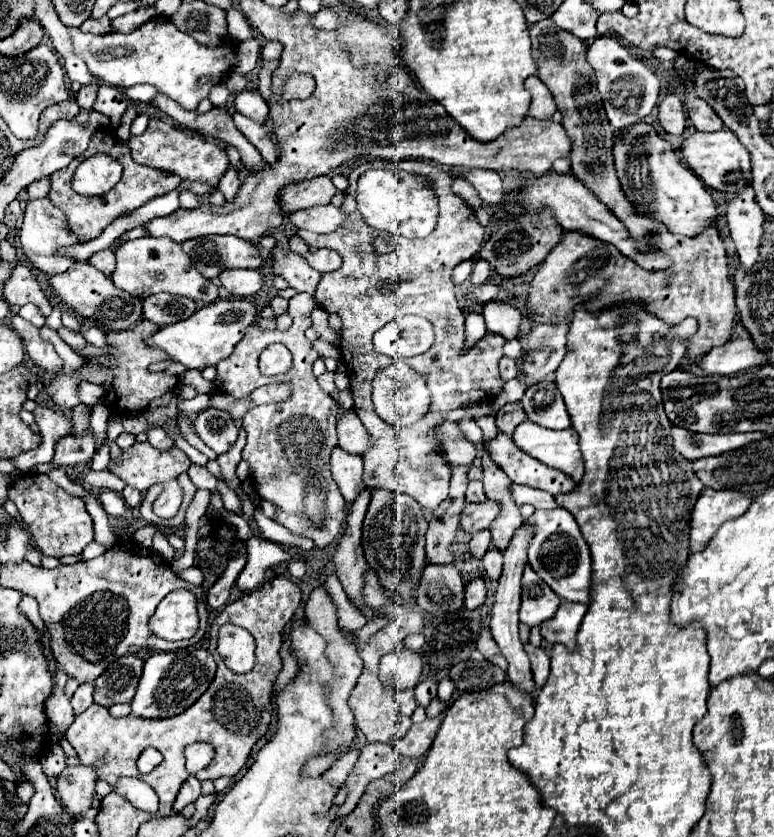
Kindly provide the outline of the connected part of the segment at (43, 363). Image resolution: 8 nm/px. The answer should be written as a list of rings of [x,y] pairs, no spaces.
[[[18,315],[11,318],[12,328],[24,340],[25,349],[34,364],[38,364],[46,372],[60,372],[62,360],[58,358],[54,346],[40,336],[39,329]]]

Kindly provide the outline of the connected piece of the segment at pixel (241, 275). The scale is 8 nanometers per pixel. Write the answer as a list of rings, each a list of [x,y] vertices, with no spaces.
[[[224,270],[218,278],[222,286],[238,298],[250,298],[264,286],[264,276],[258,270]]]

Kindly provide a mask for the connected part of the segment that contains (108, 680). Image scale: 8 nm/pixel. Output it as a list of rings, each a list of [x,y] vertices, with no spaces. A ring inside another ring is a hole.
[[[126,654],[112,662],[94,682],[94,702],[100,706],[114,706],[134,698],[144,660],[136,654]]]

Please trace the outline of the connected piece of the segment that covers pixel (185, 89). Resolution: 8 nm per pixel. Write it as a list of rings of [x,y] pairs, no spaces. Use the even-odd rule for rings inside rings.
[[[162,16],[148,20],[130,34],[108,32],[94,36],[84,34],[78,28],[70,28],[70,36],[74,40],[74,52],[78,52],[78,56],[86,62],[92,76],[118,88],[130,88],[142,82],[152,84],[162,94],[178,102],[184,110],[196,110],[198,104],[208,98],[210,88],[218,86],[232,70],[236,58],[236,50],[230,42],[220,46],[198,44],[194,38],[174,28],[174,24]],[[202,76],[208,76],[210,82],[198,86],[198,78]]]

